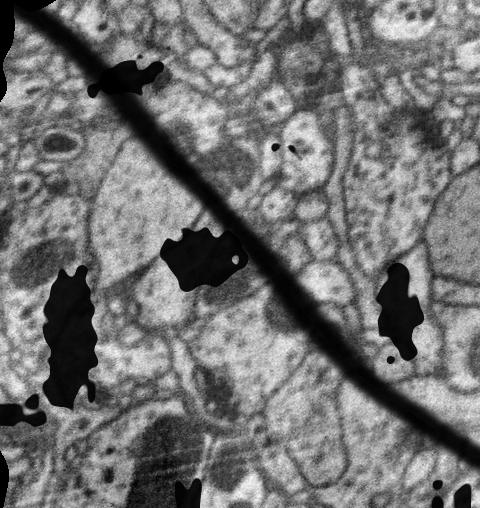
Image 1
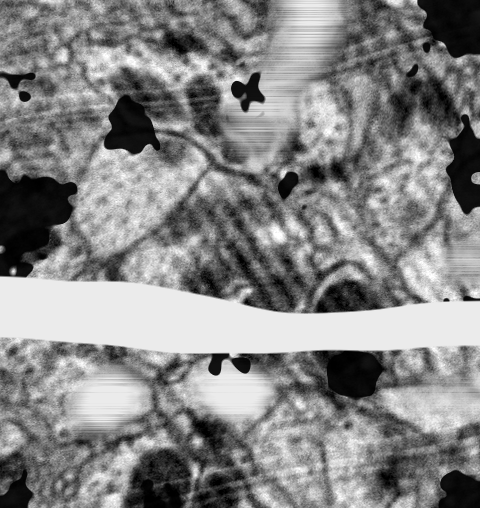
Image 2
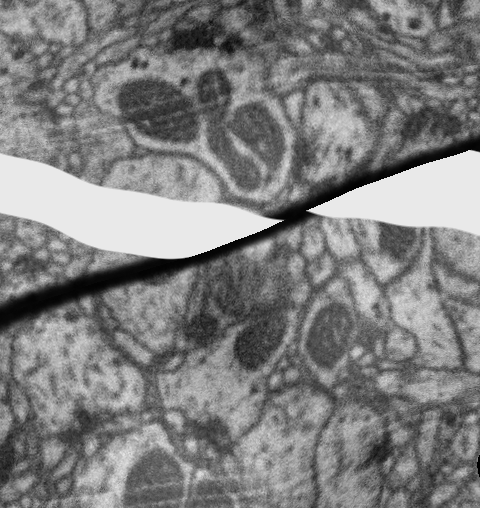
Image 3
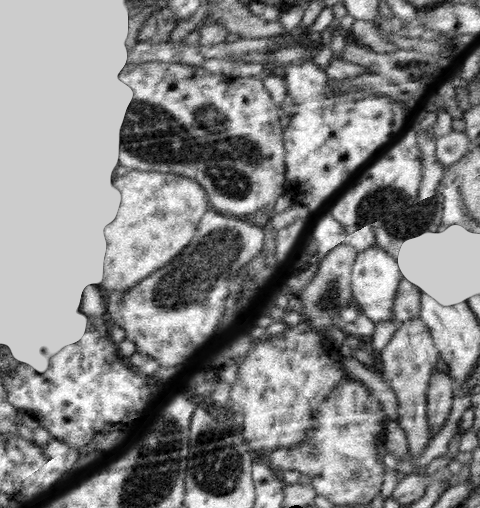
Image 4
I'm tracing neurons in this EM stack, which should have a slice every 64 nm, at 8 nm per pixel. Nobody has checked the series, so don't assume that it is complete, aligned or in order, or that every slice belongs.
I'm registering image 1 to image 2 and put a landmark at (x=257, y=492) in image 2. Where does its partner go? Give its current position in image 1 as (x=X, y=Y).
(x=268, y=464)

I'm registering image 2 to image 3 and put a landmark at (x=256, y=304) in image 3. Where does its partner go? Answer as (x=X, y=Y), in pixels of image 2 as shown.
(x=263, y=275)

